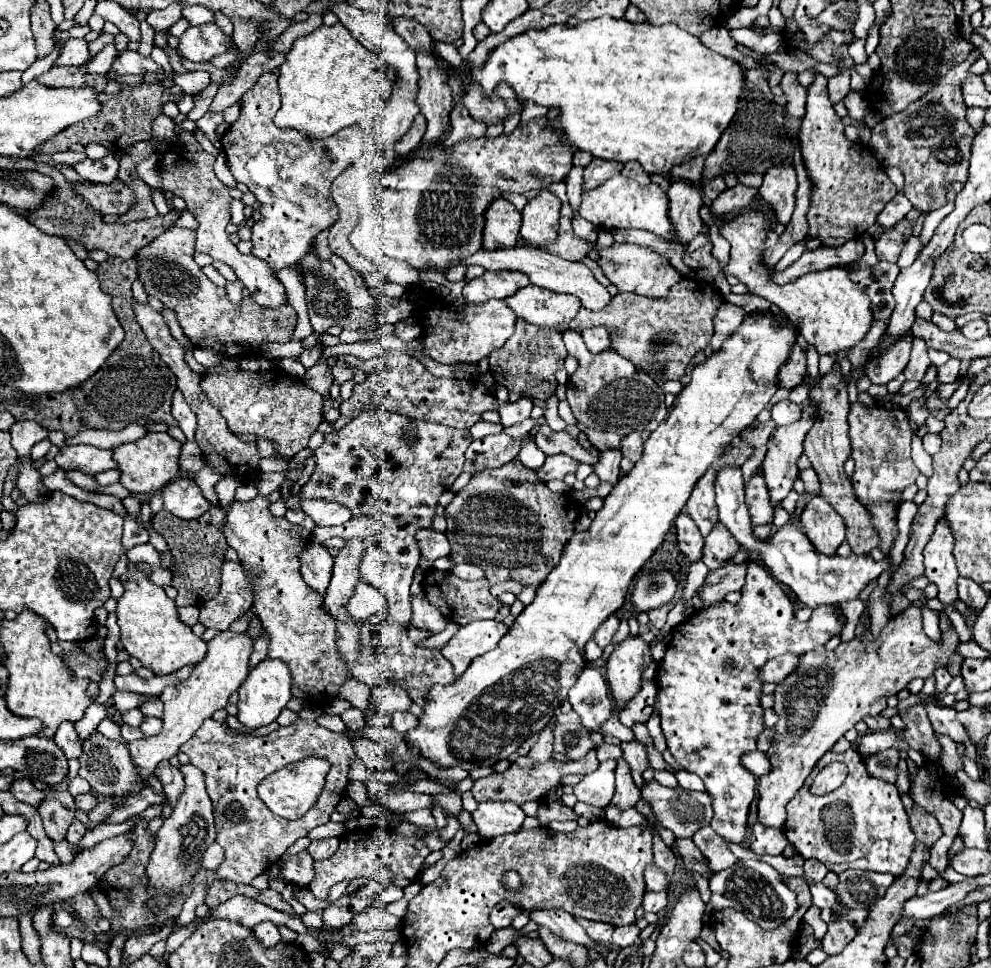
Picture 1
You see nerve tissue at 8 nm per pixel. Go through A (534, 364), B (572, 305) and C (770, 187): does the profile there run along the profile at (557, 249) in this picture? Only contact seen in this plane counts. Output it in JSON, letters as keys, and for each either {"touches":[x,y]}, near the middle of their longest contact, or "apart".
{"A":"apart","B":"apart","C":"apart"}

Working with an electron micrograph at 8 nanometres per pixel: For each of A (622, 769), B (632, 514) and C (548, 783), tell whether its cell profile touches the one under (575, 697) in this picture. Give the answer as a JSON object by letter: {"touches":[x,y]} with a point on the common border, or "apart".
{"A":"apart","B":{"touches":[575,681]},"C":"apart"}

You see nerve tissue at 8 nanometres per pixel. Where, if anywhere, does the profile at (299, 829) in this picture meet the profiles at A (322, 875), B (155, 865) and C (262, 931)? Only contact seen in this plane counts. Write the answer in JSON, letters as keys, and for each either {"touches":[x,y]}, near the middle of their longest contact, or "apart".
{"A":"apart","B":{"touches":[208,796]},"C":"apart"}

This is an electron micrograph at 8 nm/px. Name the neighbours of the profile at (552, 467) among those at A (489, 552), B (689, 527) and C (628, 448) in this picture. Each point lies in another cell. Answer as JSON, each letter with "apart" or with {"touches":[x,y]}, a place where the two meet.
{"A":{"touches":[537,477]},"B":"apart","C":"apart"}

